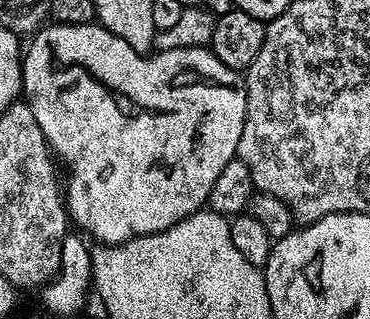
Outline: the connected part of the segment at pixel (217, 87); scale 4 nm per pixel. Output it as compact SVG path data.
M93 21L86 25L62 25L53 22L52 27L44 27L32 39L32 44L27 44L26 50L22 55L22 66L24 69L24 86L22 88L23 102L30 105L30 109L34 109L34 117L38 117L38 129L42 129L44 140L55 158L68 170L68 187L66 183L66 206L68 208L68 217L73 224L76 223L81 227L79 230L85 236L93 235L100 245L115 245L124 243L127 239L135 239L138 235L149 235L150 233L158 233L170 229L170 225L174 225L178 221L182 221L186 217L190 217L196 211L201 210L207 204L210 197L210 189L214 189L214 181L218 181L218 173L222 173L222 169L226 169L226 165L230 165L232 159L237 158L236 150L238 149L238 141L242 137L242 125L246 125L246 101L248 100L248 84L245 76L241 72L230 69L230 65L222 65L222 61L218 61L218 57L208 47L183 47L182 49L170 49L169 51L157 50L155 54L141 53L130 49L130 45L126 45L126 41L122 41L122 37L118 37L114 33L110 33L105 27L100 26L99 22Z

